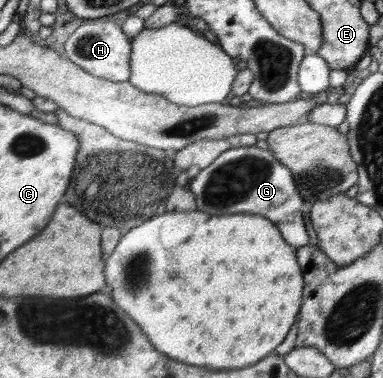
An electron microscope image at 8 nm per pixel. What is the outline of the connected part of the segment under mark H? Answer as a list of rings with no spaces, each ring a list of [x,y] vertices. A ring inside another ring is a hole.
[[[106,18],[82,20],[64,43],[63,56],[95,77],[119,83],[128,81],[131,75],[131,46],[131,38],[115,21],[107,21]]]

